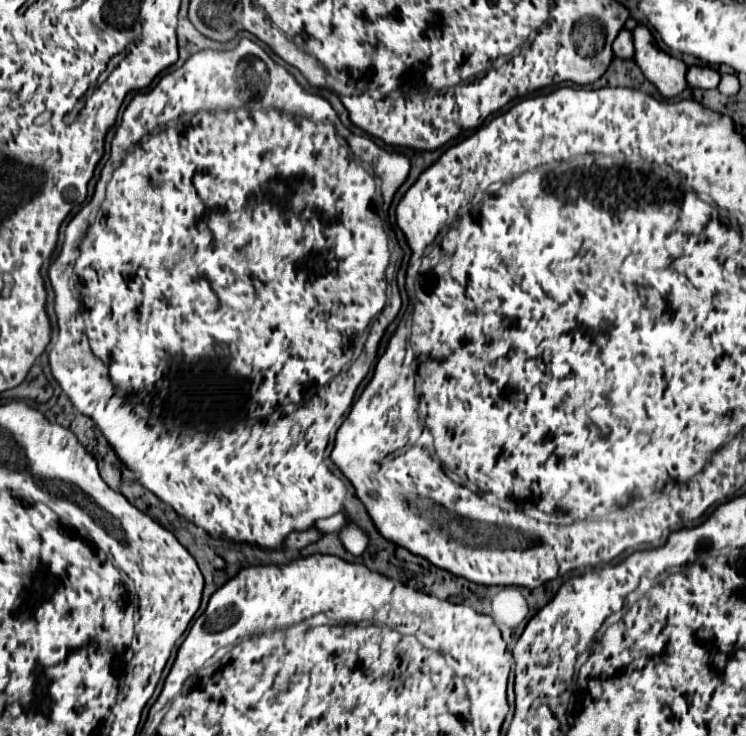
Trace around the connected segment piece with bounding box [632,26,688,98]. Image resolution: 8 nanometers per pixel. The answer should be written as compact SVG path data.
M636 26L632 30L634 38L634 62L642 74L658 88L664 98L674 98L686 88L688 66L662 52L646 26Z

